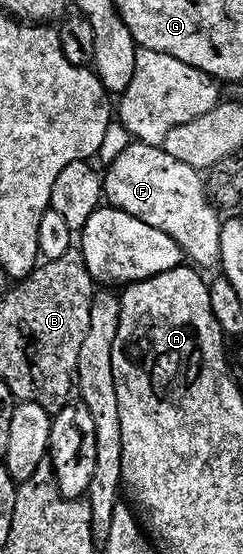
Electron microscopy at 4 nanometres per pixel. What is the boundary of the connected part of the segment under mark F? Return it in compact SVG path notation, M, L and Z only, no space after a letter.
M131 142L131 145L116 158L115 165L108 172L105 172L103 191L106 203L110 207L119 208L125 214L145 222L146 225L169 234L174 242L180 244L191 260L196 260L196 262L194 261L196 265L218 265L221 260L219 251L221 250L224 221L219 220L218 214L211 209L213 200L209 195L209 184L207 188L203 176L204 173L200 169L185 166L185 162L177 162L177 158L173 158L173 154L169 154L166 147L154 148L148 144Z

